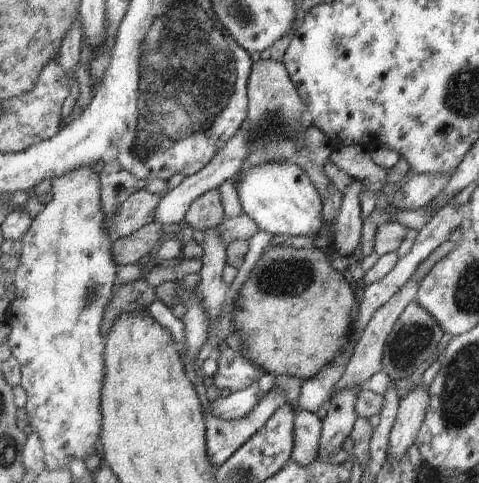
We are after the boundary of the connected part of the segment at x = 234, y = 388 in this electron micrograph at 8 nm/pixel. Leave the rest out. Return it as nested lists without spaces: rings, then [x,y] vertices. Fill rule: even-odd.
[[[227,345],[215,351],[213,357],[216,359],[217,369],[212,376],[212,386],[224,393],[241,391],[255,383],[261,376],[254,365]]]

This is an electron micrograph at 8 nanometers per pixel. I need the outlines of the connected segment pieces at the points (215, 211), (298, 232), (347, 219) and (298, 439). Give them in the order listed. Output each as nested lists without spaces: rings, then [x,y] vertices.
[[[213,189],[205,192],[191,203],[190,211],[184,221],[192,231],[204,231],[207,228],[217,227],[224,219],[219,192],[217,189]]]
[[[294,161],[267,162],[267,164],[259,164],[253,166],[247,174],[239,176],[236,174],[234,179],[234,187],[236,190],[242,213],[248,216],[255,223],[255,228],[268,232],[271,236],[295,236],[305,238],[305,236],[315,236],[316,244],[321,245],[323,240],[324,222],[322,219],[322,204],[319,200],[319,194],[315,188],[311,186],[307,173]]]
[[[353,179],[353,182],[345,188],[337,218],[332,224],[334,228],[333,248],[343,258],[350,256],[360,242],[362,220],[360,215],[361,196],[359,194],[361,194],[361,187],[361,182]]]
[[[294,410],[291,462],[299,464],[299,466],[307,466],[307,464],[311,464],[318,457],[320,420],[320,413]]]

